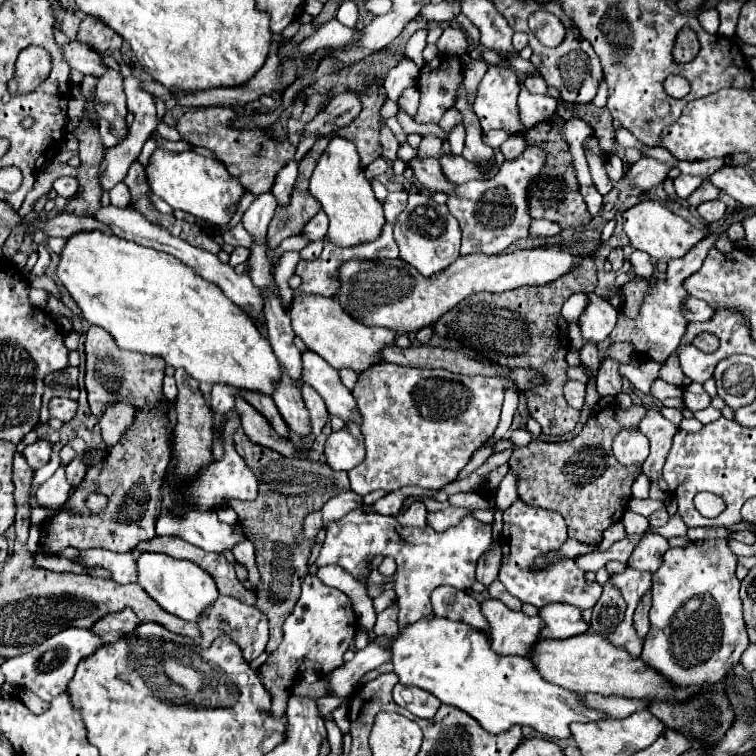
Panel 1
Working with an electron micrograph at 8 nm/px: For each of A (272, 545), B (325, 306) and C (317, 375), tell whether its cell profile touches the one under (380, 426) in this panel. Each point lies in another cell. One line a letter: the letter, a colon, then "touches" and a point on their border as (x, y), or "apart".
A: touches (348, 479)
B: touches (370, 367)
C: touches (357, 408)

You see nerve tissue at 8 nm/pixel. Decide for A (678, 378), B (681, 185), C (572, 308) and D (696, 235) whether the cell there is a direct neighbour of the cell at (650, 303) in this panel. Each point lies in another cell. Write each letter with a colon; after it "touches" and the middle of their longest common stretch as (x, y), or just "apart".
A: touches (669, 356)
B: apart
C: apart
D: touches (688, 251)

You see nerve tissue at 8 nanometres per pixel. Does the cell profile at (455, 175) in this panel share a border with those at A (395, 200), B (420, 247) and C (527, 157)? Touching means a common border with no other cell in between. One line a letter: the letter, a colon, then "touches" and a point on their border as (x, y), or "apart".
A: apart
B: apart
C: touches (469, 180)

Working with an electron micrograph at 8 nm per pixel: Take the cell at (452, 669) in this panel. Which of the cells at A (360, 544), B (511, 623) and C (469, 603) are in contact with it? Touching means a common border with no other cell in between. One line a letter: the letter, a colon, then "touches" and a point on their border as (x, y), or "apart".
A: touches (416, 621)
B: touches (503, 655)
C: touches (462, 622)

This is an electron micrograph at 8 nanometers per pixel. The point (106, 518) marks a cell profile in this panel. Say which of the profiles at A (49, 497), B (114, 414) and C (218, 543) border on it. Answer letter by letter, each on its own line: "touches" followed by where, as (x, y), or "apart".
A: touches (66, 501)
B: touches (126, 433)
C: touches (156, 521)

